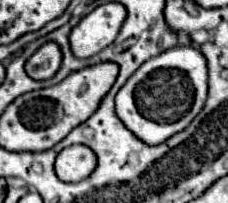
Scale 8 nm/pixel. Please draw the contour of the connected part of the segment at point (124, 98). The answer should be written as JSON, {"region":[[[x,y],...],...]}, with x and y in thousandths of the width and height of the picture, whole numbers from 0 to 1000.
{"region":[[[776,227],[645,296],[513,453],[513,581],[636,709],[689,719],[794,650],[873,562],[908,483],[908,296],[846,227]]]}

